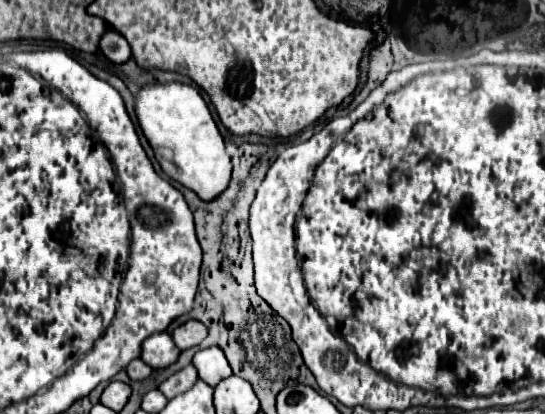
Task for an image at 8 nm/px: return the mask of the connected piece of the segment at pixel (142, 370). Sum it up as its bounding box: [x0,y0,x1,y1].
[126,358,152,380]

